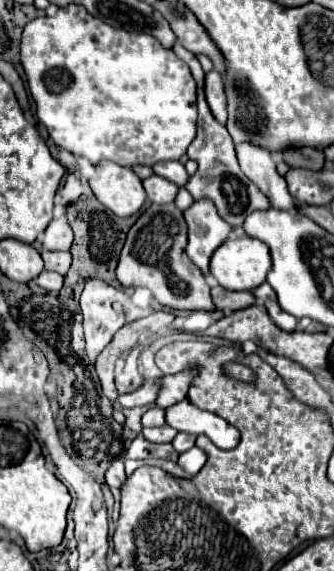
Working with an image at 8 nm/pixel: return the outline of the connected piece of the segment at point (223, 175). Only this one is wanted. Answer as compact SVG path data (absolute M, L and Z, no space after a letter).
M176 43L174 47L174 53L186 61L192 69L192 75L197 85L197 108L198 108L198 131L196 131L196 139L192 141L192 145L188 147L188 157L190 159L196 159L198 161L198 171L186 181L186 189L190 191L190 195L194 199L202 199L202 197L208 197L214 201L214 205L218 207L218 213L220 217L230 223L232 227L238 227L244 223L244 219L256 211L256 209L268 209L268 199L264 197L264 193L260 193L260 189L256 189L256 185L252 185L252 181L240 171L240 165L238 165L238 159L236 159L236 153L234 153L234 143L232 143L232 137L230 133L226 131L224 125L220 125L214 115L210 113L208 109L208 103L206 103L205 91L204 91L204 78L205 72L200 67L200 61L194 53L190 53L188 49L184 49L180 43Z

